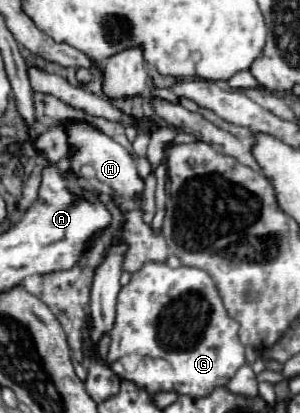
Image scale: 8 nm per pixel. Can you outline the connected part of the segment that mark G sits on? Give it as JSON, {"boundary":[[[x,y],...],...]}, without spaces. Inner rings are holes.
{"boundary":[[[147,263],[141,271],[133,273],[131,283],[125,285],[125,287],[121,287],[121,291],[119,291],[119,299],[117,299],[117,323],[115,323],[113,329],[109,331],[109,335],[111,335],[111,347],[109,347],[109,353],[107,353],[107,365],[117,373],[117,377],[127,379],[127,381],[133,381],[139,389],[147,389],[149,393],[175,391],[177,395],[207,397],[213,389],[227,385],[227,381],[235,375],[235,371],[245,363],[245,347],[239,343],[237,329],[239,329],[239,325],[227,315],[227,311],[225,311],[225,307],[223,307],[223,301],[221,301],[221,297],[219,297],[219,291],[215,289],[213,279],[211,279],[205,271],[195,269],[195,267],[177,267],[177,269],[171,269],[171,267],[167,267],[167,263]],[[123,357],[133,357],[131,361],[137,361],[137,363],[131,365],[131,369],[127,369],[127,367],[123,365],[123,361],[121,361]]]}

